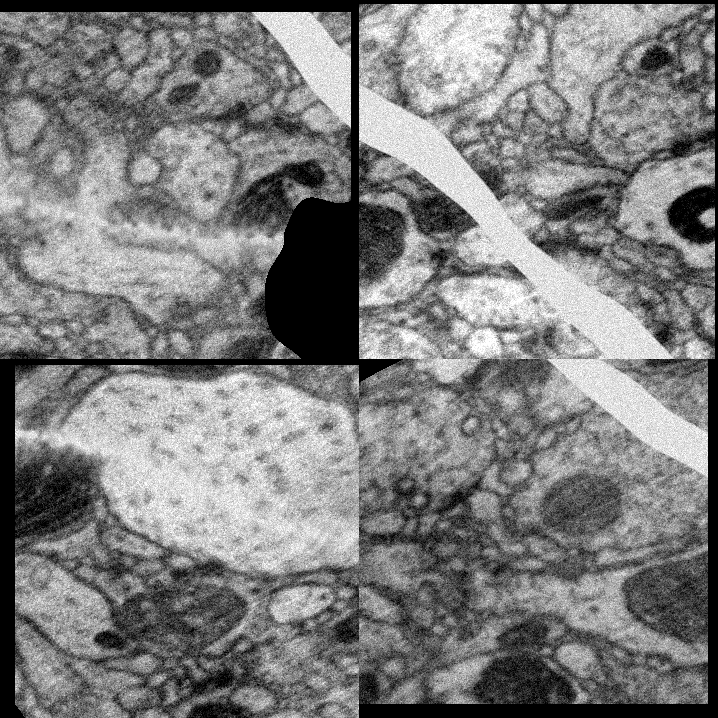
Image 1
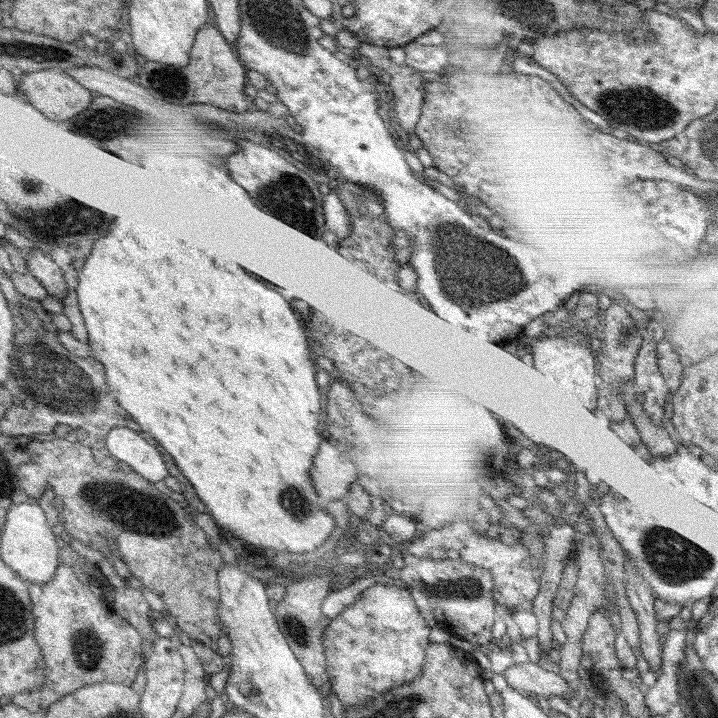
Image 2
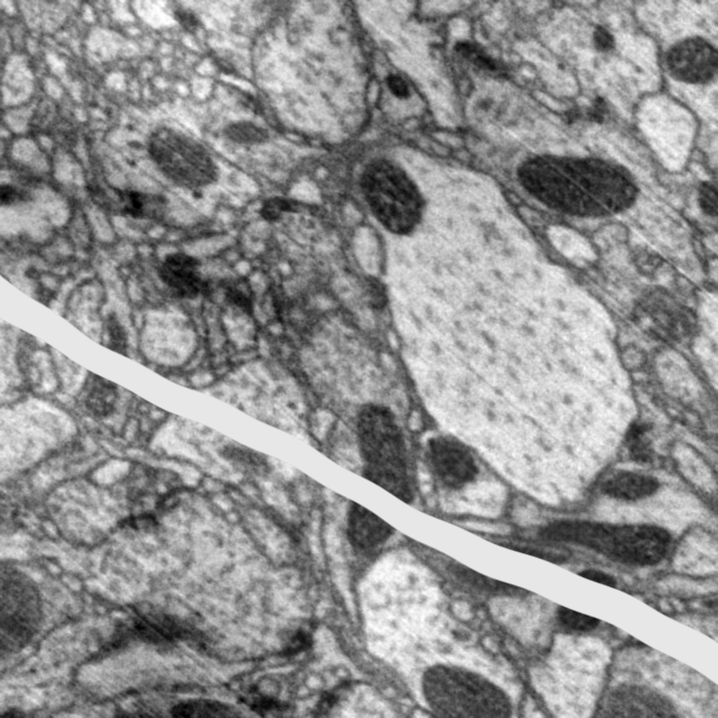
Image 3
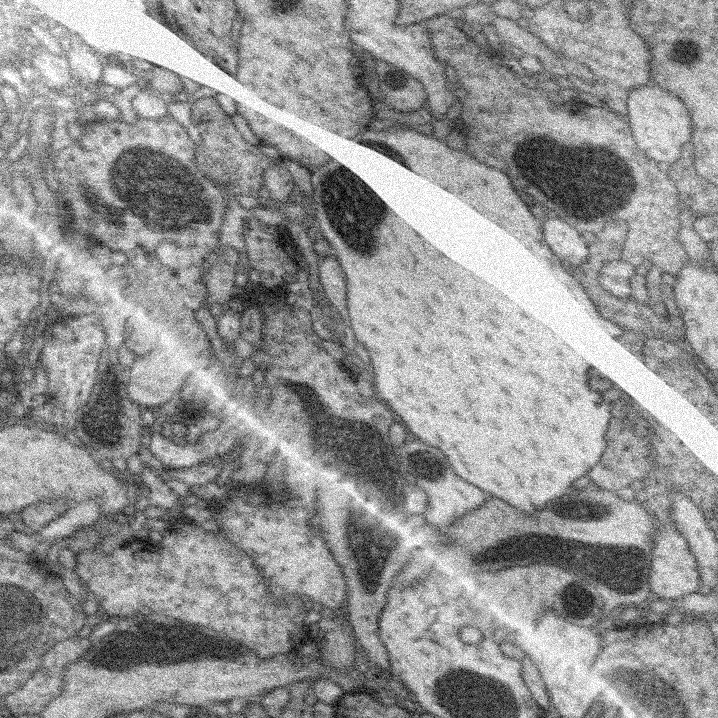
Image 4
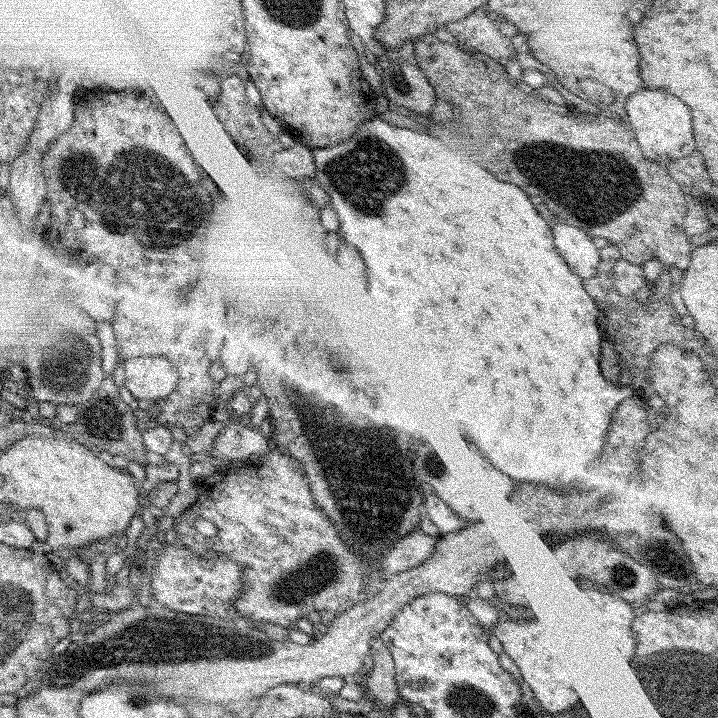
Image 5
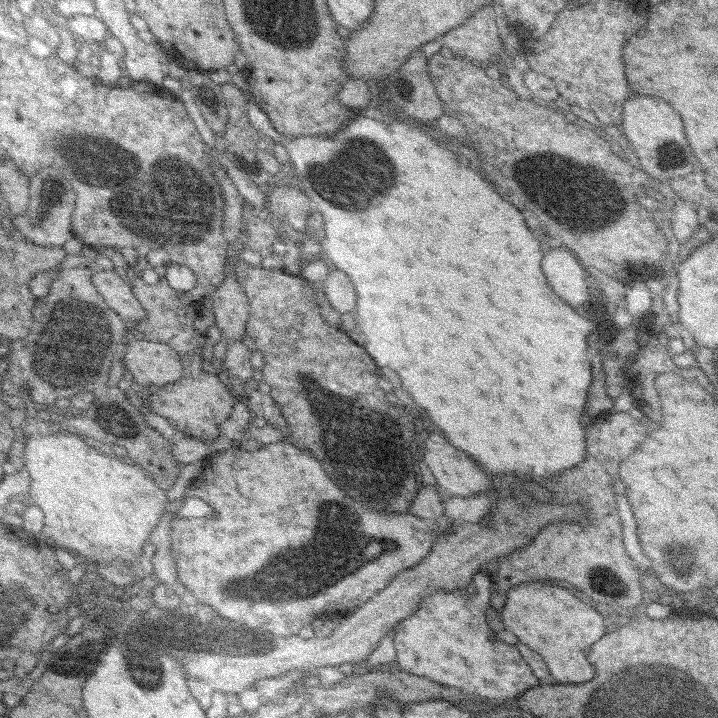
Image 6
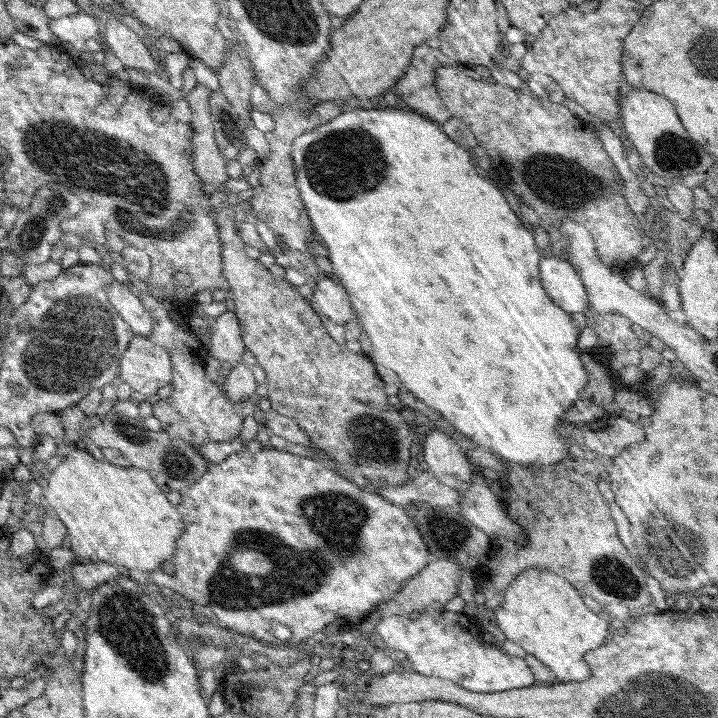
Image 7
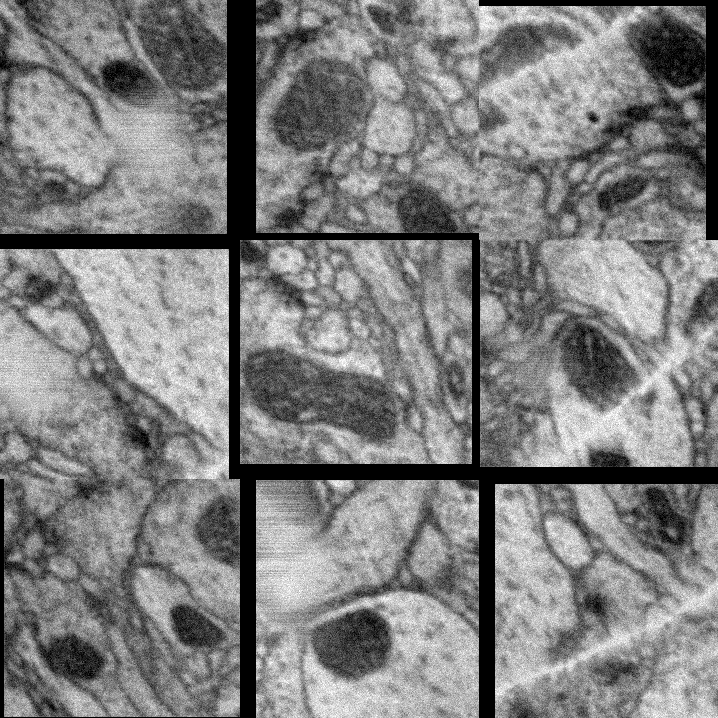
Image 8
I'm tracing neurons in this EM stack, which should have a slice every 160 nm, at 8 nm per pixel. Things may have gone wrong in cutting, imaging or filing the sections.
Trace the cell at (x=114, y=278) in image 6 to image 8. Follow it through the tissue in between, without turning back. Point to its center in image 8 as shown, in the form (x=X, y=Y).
(x=386, y=79)

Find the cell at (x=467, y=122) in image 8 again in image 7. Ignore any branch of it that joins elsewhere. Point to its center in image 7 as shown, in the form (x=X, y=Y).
(x=227, y=346)

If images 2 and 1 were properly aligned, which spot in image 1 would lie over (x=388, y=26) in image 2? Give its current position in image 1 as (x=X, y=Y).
(x=459, y=478)

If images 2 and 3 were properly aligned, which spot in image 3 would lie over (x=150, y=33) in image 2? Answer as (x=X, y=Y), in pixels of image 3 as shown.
(x=596, y=666)

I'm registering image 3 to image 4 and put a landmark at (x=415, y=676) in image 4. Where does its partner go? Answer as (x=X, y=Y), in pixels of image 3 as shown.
(x=407, y=677)

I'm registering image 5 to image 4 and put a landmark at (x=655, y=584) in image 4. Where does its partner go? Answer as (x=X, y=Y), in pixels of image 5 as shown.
(x=697, y=569)

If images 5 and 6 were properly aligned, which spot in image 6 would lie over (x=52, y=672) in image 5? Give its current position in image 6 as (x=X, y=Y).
(x=61, y=655)

